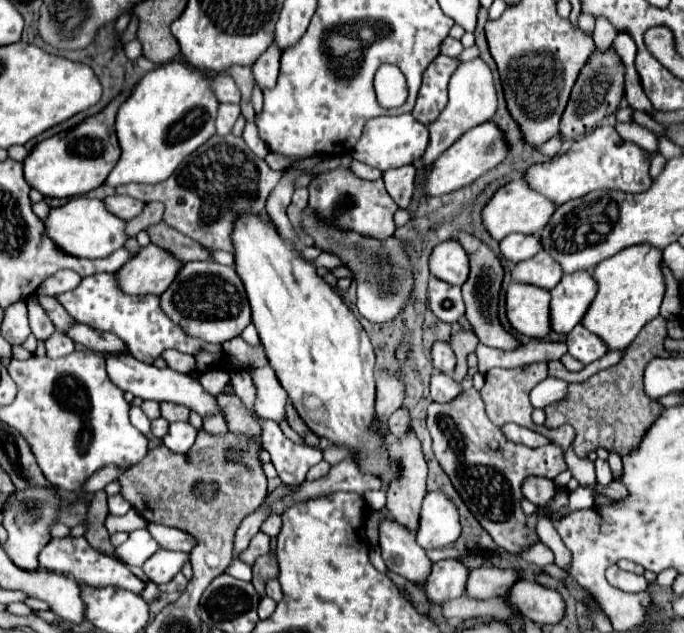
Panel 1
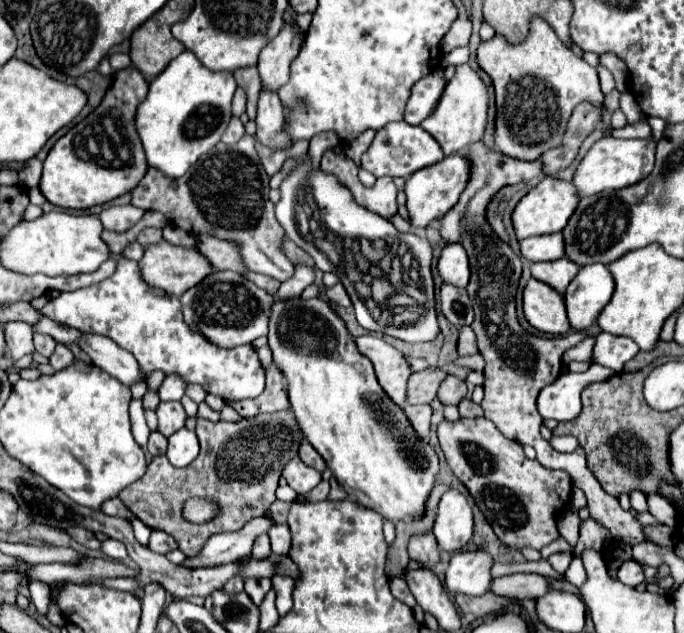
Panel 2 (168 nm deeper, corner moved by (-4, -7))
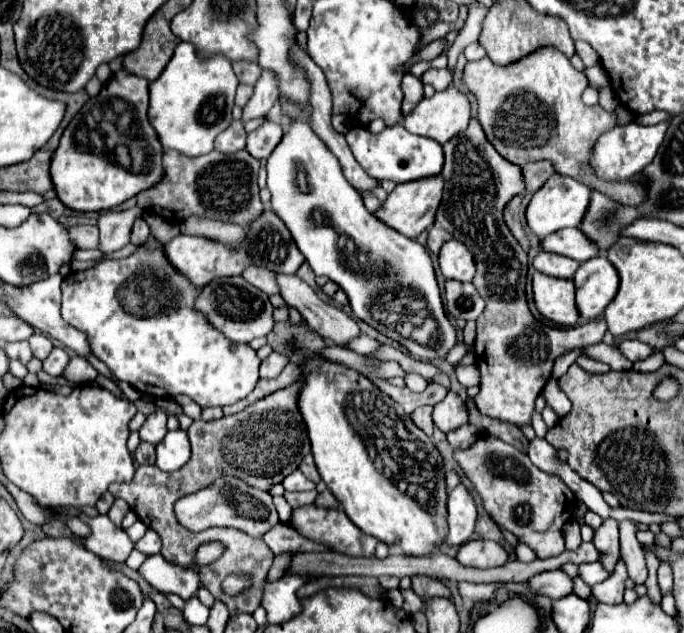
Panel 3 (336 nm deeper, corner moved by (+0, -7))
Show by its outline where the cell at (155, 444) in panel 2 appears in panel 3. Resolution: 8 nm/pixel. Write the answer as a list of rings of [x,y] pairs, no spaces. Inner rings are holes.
[[[140,442],[140,446],[134,452],[134,458],[138,460],[138,464],[154,464],[154,460],[156,460],[154,446],[148,442]]]

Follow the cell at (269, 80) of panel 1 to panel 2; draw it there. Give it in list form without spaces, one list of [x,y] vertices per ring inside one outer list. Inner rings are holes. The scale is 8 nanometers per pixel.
[[[260,90],[256,124],[258,124],[256,138],[262,144],[266,144],[270,148],[280,148],[280,146],[286,146],[288,144],[288,136],[282,132],[284,110],[282,110],[278,92]]]

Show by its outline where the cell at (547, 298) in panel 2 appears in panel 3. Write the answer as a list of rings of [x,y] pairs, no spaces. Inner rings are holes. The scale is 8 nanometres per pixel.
[[[536,272],[532,278],[532,288],[540,314],[562,326],[574,326],[580,320],[580,314],[576,312],[572,280],[556,280]]]

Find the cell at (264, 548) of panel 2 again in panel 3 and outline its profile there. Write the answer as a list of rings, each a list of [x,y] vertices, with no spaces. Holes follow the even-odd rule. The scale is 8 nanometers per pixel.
[[[220,476],[210,486],[180,498],[176,502],[176,516],[182,526],[188,530],[204,530],[210,526],[230,526],[246,532],[252,538],[262,538],[270,528],[274,528],[280,520],[276,508],[272,504],[272,496],[264,490],[252,488],[234,476]]]

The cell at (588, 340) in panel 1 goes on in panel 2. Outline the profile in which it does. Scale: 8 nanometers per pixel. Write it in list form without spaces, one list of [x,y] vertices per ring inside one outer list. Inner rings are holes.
[[[600,332],[594,340],[596,342],[592,352],[592,362],[608,366],[614,372],[620,372],[622,366],[638,352],[638,346],[624,336],[612,336],[608,332]]]

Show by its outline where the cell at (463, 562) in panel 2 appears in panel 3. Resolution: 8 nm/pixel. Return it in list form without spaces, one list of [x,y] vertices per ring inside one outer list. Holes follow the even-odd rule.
[[[470,540],[460,546],[456,560],[464,566],[474,568],[496,568],[506,564],[510,558],[510,552],[492,540]]]

